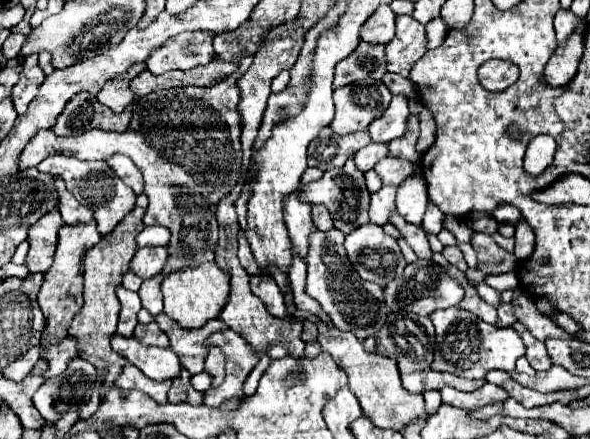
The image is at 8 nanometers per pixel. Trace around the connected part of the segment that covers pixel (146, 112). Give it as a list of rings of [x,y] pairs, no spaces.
[[[242,58],[240,70],[226,76],[212,88],[168,88],[168,90],[156,90],[148,96],[140,96],[132,104],[132,120],[126,128],[126,132],[106,132],[106,130],[90,130],[80,136],[56,136],[52,130],[38,130],[36,136],[26,144],[26,148],[20,154],[18,168],[26,170],[32,166],[38,166],[42,160],[54,154],[66,154],[80,160],[106,160],[112,154],[126,154],[132,158],[132,162],[140,168],[144,176],[144,194],[148,196],[148,210],[144,214],[144,224],[160,224],[166,226],[172,232],[172,240],[168,244],[170,260],[162,274],[158,274],[158,280],[162,280],[166,274],[198,266],[202,262],[214,260],[214,250],[218,242],[218,222],[216,222],[216,206],[218,202],[232,190],[232,186],[240,178],[242,170],[242,150],[240,150],[240,116],[236,112],[238,104],[238,86],[236,80],[248,70],[252,64],[252,58]]]

